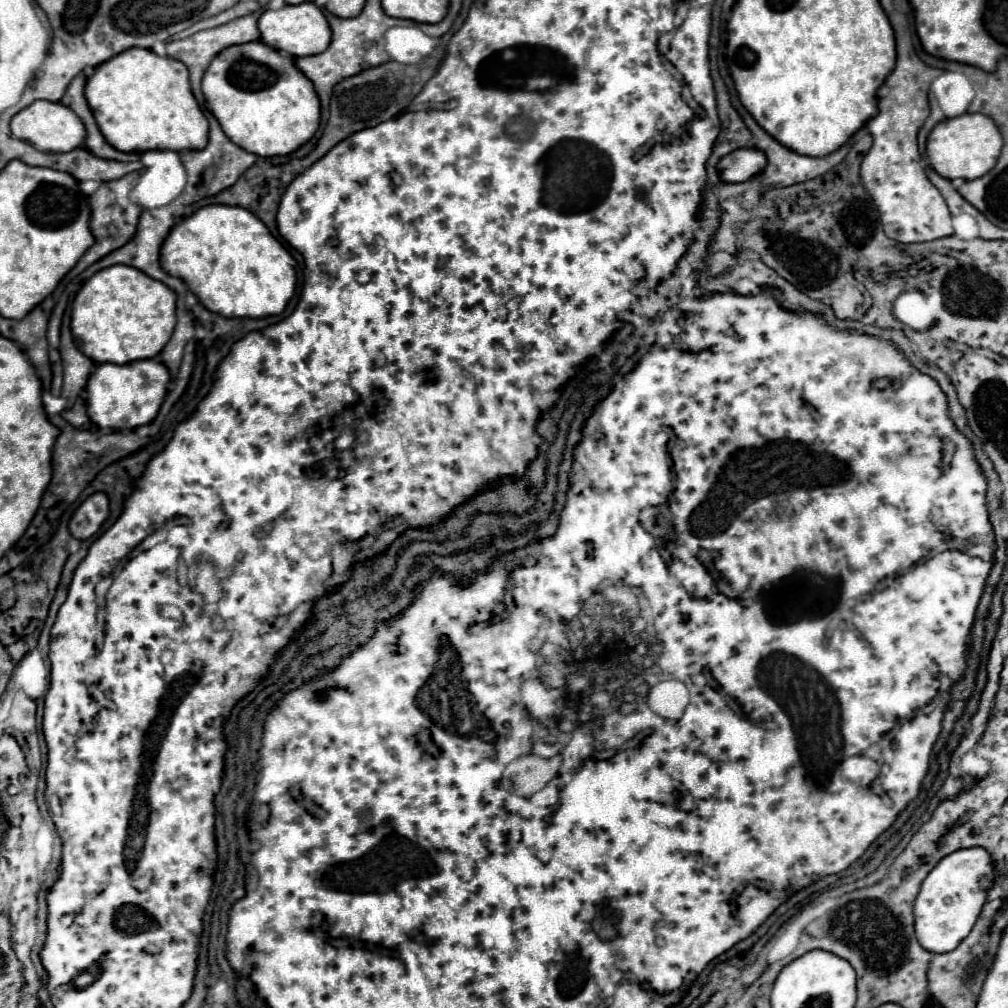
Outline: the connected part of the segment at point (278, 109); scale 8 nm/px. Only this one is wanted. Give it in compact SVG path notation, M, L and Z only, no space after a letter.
M263 41L233 45L217 53L203 75L203 95L225 135L259 157L289 155L319 129L321 105L315 87L299 73L293 59Z

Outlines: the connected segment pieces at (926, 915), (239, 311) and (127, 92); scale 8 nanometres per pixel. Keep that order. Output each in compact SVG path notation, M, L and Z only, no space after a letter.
M981 847L959 849L943 857L937 867L925 877L921 891L913 905L915 915L915 935L923 949L931 953L953 951L973 929L981 907L985 903L987 891L993 885L993 865L991 857Z
M207 205L195 211L191 217L175 225L161 247L163 269L187 283L197 299L213 313L223 317L253 317L261 319L267 315L279 315L287 301L295 293L295 265L293 255L271 235L261 219L243 207L229 205Z
M139 47L127 49L95 67L95 73L87 79L85 97L103 137L107 139L109 145L113 145L119 151L125 153L143 153L149 149L199 151L207 145L209 123L191 93L187 67L171 57L159 57L151 49L139 49Z

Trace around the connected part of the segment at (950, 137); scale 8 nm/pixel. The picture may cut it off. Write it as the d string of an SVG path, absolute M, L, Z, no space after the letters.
M965 113L935 125L927 137L927 157L931 167L945 179L977 179L991 171L1001 153L1003 139L991 117L983 113Z

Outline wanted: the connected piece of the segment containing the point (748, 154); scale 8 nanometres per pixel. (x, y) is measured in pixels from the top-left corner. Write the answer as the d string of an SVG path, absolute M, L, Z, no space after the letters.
M737 149L735 153L725 155L719 163L719 177L727 183L743 183L759 175L767 165L767 157L757 149Z

